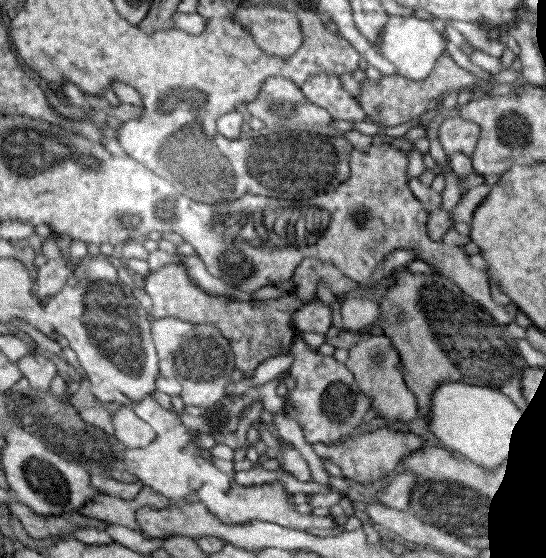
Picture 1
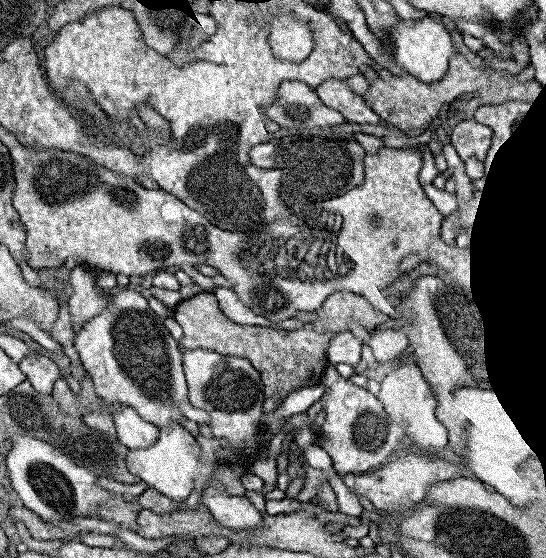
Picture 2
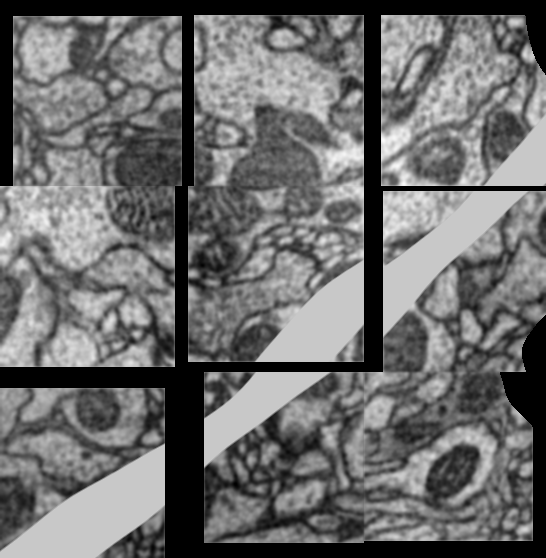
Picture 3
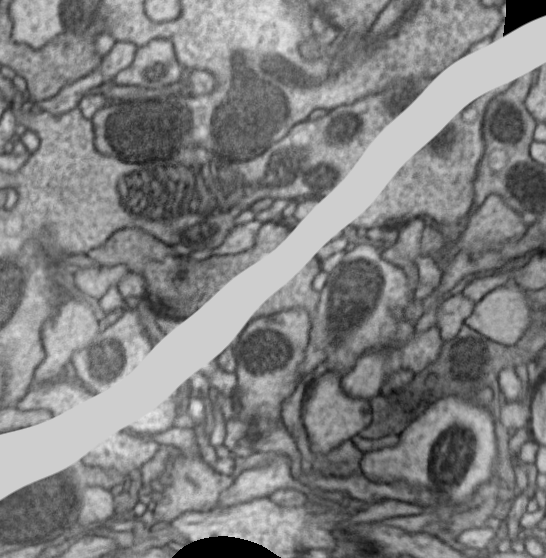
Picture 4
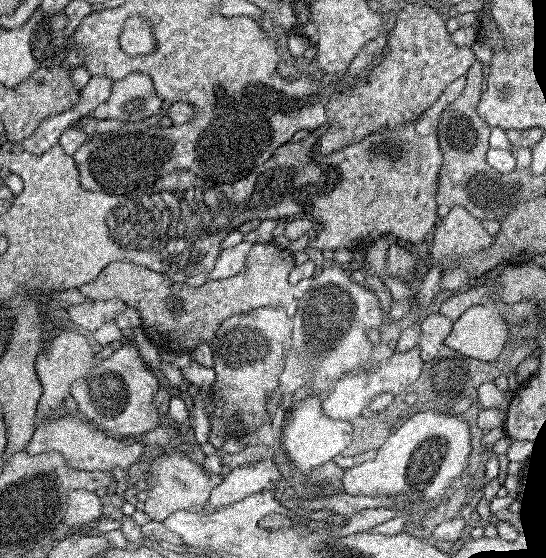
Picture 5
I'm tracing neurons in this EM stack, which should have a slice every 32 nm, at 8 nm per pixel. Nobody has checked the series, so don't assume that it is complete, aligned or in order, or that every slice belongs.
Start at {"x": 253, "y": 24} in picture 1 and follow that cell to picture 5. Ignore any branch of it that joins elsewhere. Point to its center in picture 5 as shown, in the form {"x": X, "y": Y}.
{"x": 135, "y": 40}

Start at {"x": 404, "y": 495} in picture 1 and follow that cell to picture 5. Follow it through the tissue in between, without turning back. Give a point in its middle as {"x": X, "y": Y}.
{"x": 85, "y": 507}

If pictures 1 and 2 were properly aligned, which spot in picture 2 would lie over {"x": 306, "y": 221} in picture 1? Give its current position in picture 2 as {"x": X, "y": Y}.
{"x": 336, "y": 252}

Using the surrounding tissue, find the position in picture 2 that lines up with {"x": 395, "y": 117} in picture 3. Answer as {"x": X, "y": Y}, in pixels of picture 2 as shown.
{"x": 107, "y": 135}

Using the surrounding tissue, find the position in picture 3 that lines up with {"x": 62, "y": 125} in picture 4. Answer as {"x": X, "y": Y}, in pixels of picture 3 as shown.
{"x": 71, "y": 161}

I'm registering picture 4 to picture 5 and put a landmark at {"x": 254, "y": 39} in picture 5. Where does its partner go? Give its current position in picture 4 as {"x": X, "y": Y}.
{"x": 278, "y": 13}

